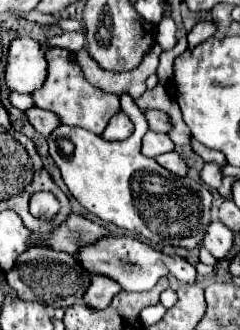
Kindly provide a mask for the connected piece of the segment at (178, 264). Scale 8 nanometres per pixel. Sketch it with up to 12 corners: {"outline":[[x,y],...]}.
{"outline":[[105,237],[75,255],[125,291],[161,277],[195,281],[195,267],[135,237]]}

